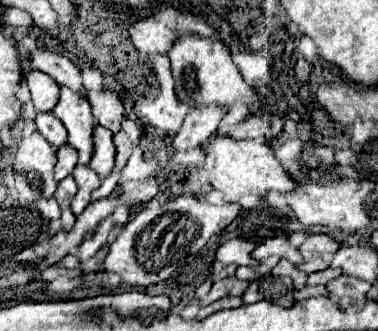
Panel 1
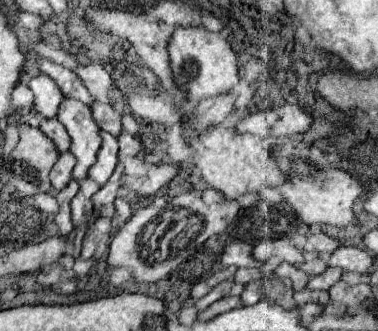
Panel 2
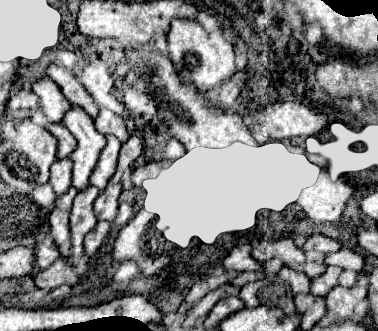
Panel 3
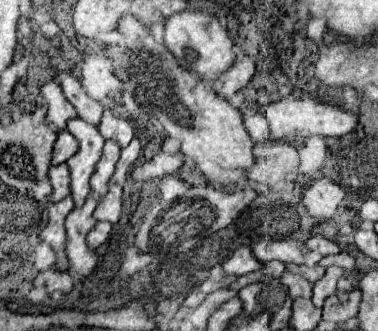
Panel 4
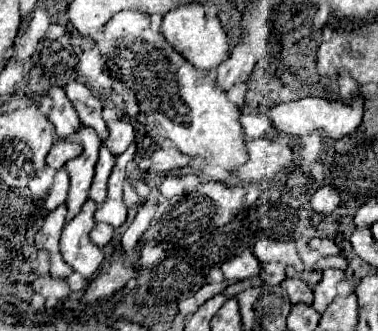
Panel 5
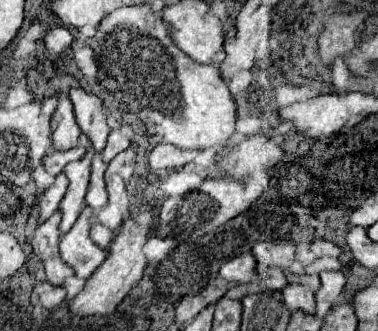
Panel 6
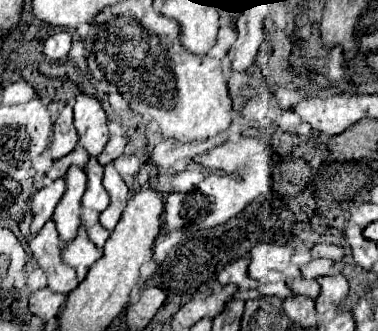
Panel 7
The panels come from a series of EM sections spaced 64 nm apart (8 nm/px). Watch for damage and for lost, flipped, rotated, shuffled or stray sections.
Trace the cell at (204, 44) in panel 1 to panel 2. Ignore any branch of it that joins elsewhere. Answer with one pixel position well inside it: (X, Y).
(204, 63)

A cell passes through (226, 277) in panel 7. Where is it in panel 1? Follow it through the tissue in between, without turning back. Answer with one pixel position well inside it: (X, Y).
(240, 252)

